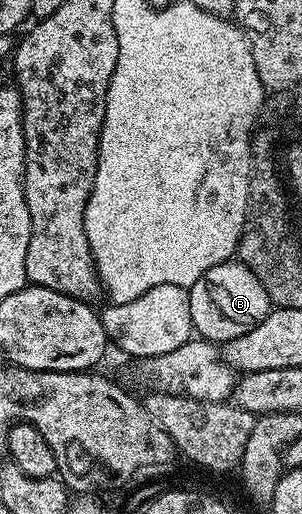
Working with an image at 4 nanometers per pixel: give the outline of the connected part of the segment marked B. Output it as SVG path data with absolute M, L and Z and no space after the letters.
M232 258L223 264L205 270L201 278L187 293L189 306L185 309L189 324L196 328L202 339L212 342L232 340L257 326L271 313L272 302L263 281L255 277L238 259Z

